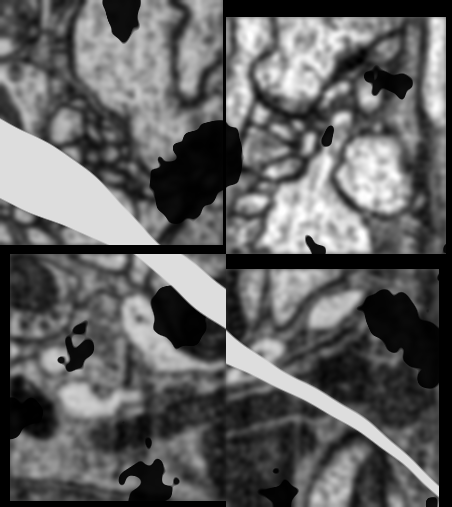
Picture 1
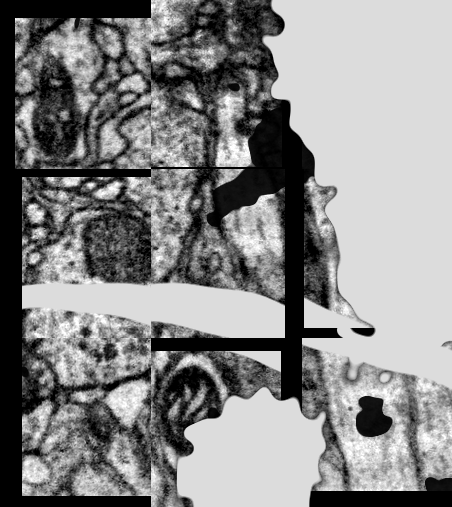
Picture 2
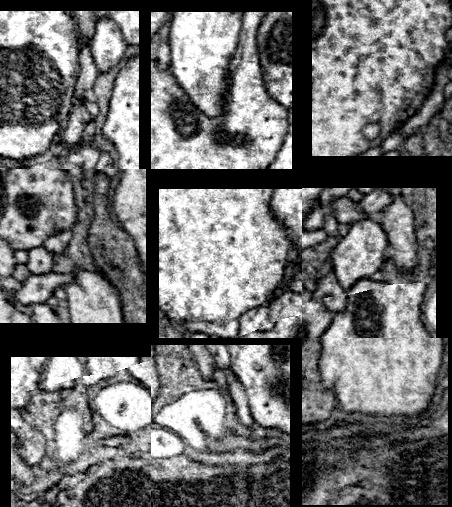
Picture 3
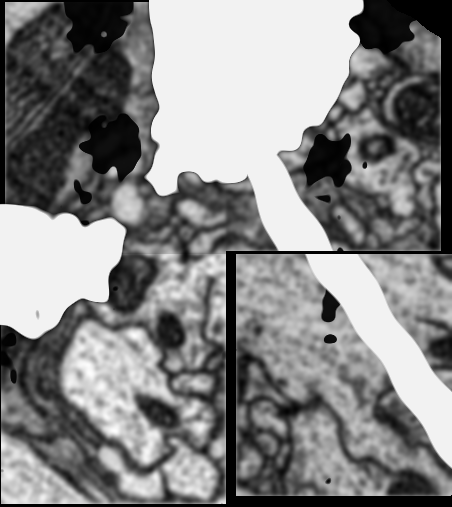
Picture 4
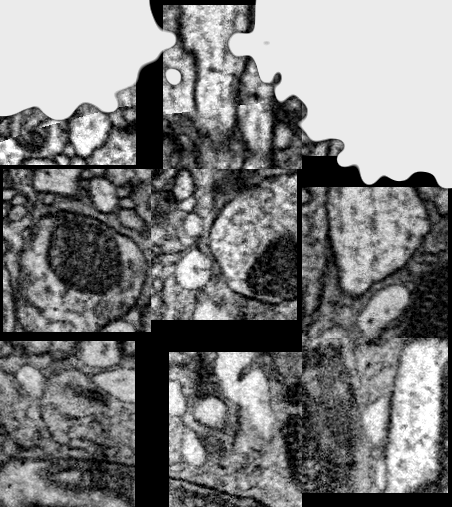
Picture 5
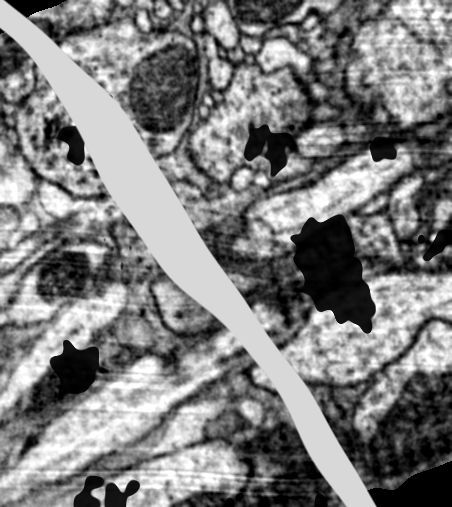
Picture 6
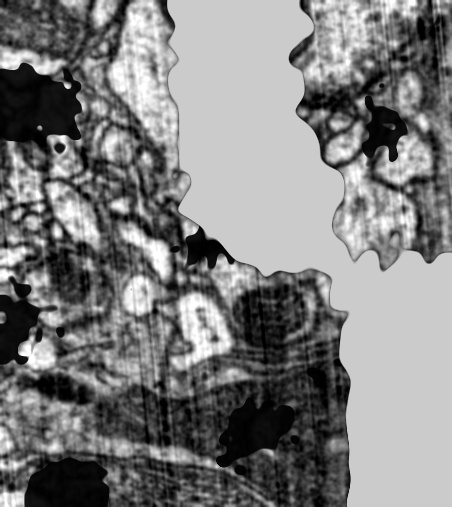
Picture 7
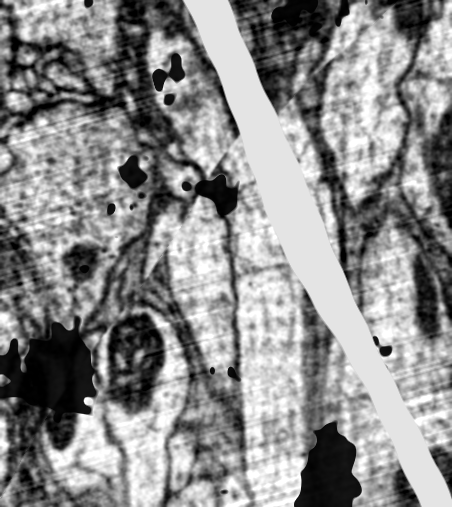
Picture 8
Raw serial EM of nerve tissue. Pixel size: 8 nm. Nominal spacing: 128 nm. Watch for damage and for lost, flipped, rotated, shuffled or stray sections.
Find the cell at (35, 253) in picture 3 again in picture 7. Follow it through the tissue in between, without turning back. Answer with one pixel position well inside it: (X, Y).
(34, 223)

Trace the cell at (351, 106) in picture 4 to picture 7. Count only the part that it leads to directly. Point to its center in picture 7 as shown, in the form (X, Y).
(2, 204)

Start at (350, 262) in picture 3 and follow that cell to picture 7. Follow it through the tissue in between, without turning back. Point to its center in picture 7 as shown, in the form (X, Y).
(406, 156)

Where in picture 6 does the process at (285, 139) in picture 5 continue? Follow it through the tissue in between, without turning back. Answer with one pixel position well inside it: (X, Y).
(378, 205)

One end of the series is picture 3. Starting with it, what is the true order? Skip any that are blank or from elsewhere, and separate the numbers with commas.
3, 4, 7, 1, 5, 6, 2, 8

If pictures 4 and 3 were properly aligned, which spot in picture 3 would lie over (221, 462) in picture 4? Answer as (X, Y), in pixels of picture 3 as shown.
(344, 224)

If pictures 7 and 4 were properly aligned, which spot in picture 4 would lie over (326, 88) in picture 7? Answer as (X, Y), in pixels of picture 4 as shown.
(311, 443)

